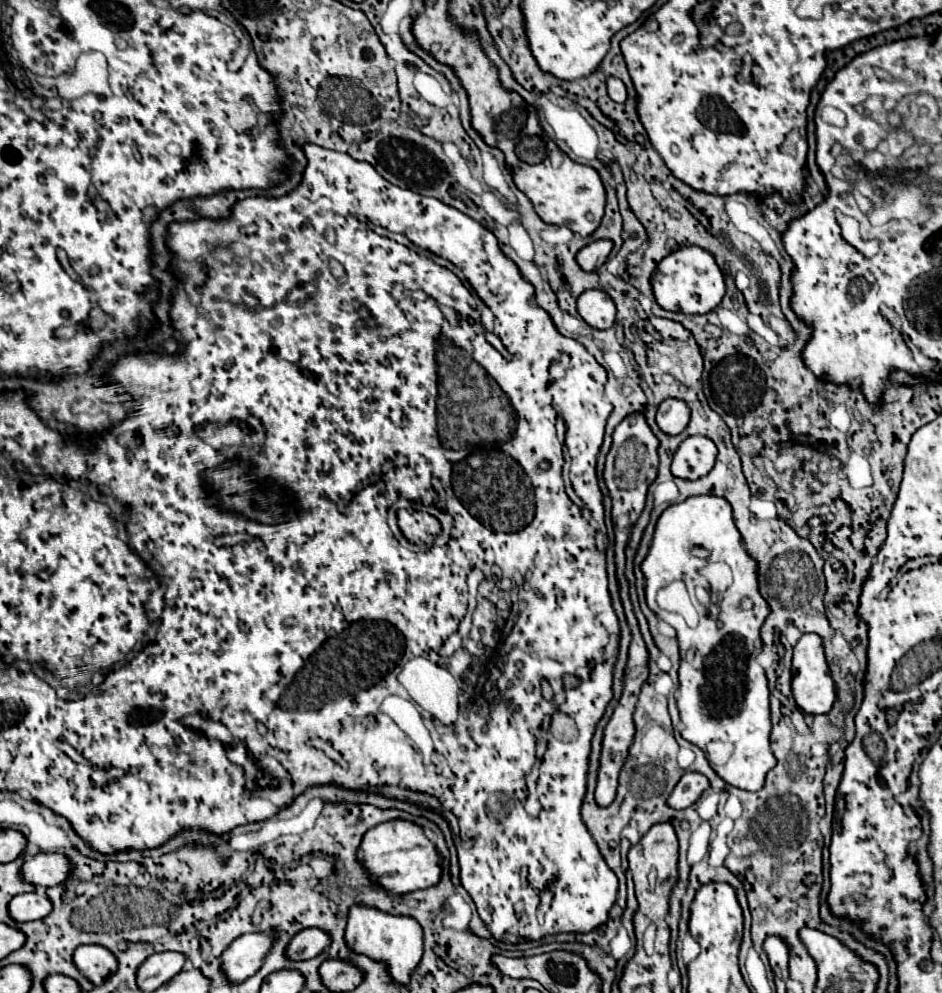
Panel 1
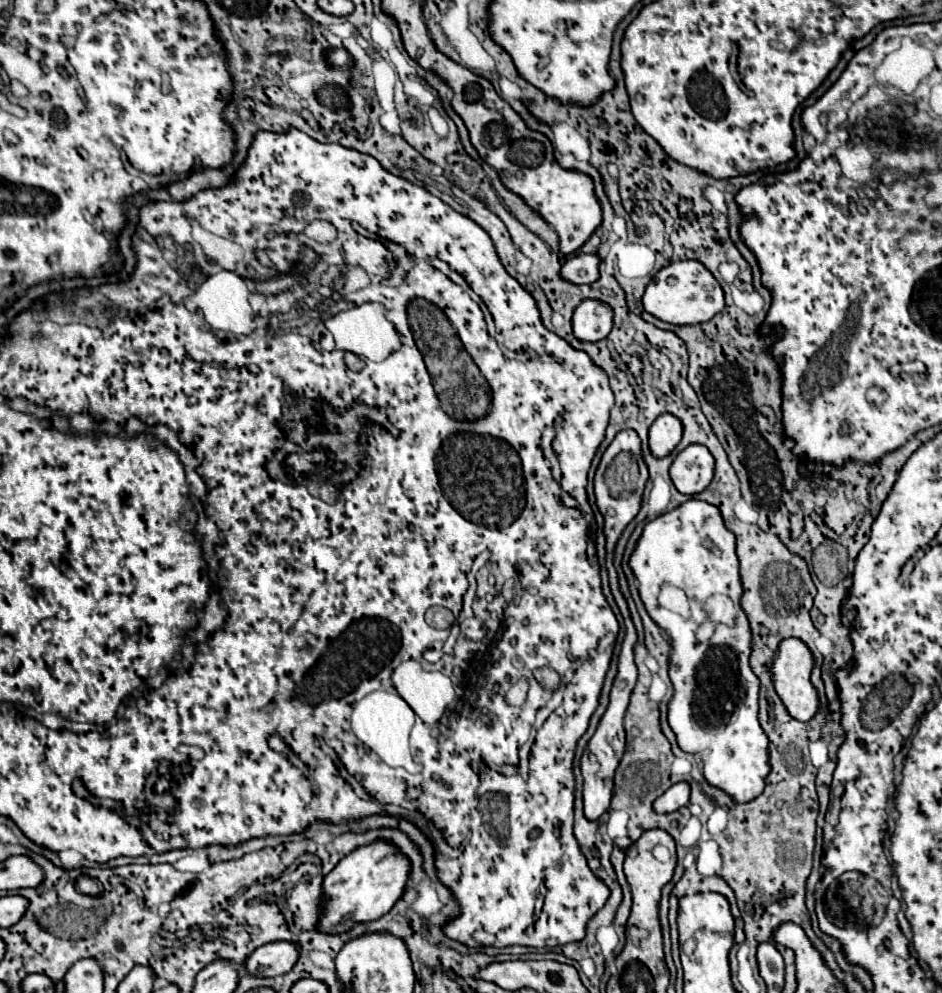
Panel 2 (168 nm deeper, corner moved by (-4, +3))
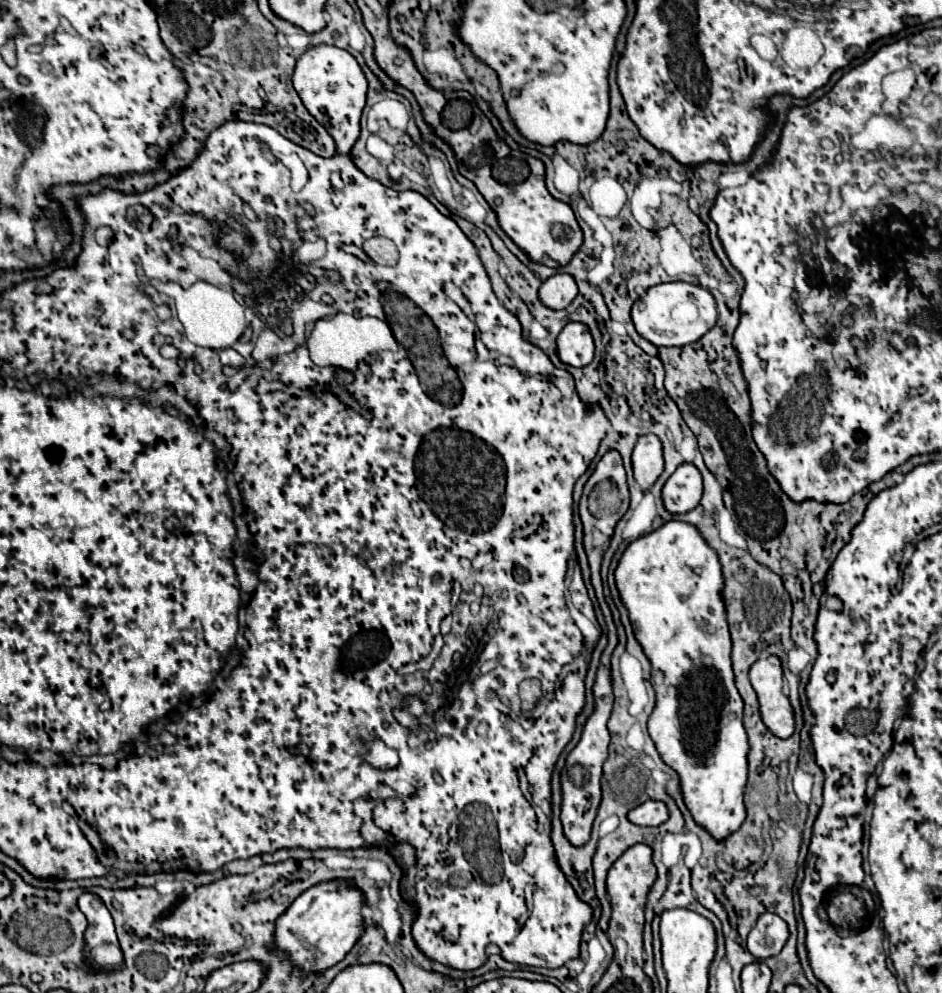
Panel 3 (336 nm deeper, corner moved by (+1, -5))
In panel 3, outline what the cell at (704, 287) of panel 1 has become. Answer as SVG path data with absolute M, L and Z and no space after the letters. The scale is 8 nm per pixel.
M684 281L654 285L632 305L632 321L636 331L656 347L682 347L694 343L716 325L716 319L718 311L712 293L702 285Z

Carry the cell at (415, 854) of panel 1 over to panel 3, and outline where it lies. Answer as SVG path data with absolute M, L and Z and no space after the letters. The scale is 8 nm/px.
M332 879L332 881L318 883L318 885L310 887L308 891L304 891L288 907L288 911L276 921L276 935L274 935L276 949L284 951L288 955L288 959L292 963L296 963L298 967L302 967L306 971L322 973L324 969L328 969L328 967L336 965L338 961L342 961L344 955L360 939L360 935L364 931L364 915L362 915L364 907L366 907L366 897L364 897L364 893L350 879Z

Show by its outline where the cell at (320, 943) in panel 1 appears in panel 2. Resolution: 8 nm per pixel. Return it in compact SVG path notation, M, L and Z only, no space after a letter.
M289 941L261 945L245 959L245 971L253 977L277 977L293 969L299 957L299 947Z

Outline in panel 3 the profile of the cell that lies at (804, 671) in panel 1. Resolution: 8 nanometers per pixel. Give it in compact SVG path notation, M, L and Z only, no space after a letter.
M764 655L750 667L750 681L758 693L760 713L766 727L786 739L794 733L794 709L790 699L782 693L784 673L782 661L776 655Z

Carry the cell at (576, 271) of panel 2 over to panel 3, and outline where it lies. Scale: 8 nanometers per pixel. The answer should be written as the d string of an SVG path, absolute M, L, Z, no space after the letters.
M556 273L548 277L540 287L542 303L552 309L568 307L576 295L578 295L578 285L574 277L568 273Z

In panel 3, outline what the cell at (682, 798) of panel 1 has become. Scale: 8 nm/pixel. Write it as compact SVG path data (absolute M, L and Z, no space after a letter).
M648 801L648 803L642 803L640 807L632 809L628 813L628 819L636 825L642 825L642 827L654 827L654 825L662 825L666 819L670 817L668 813L668 807L666 803L662 801Z

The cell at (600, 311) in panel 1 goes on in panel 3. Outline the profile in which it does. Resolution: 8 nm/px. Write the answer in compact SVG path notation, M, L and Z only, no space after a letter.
M572 321L558 335L558 357L562 363L584 367L594 359L594 339L588 325Z

